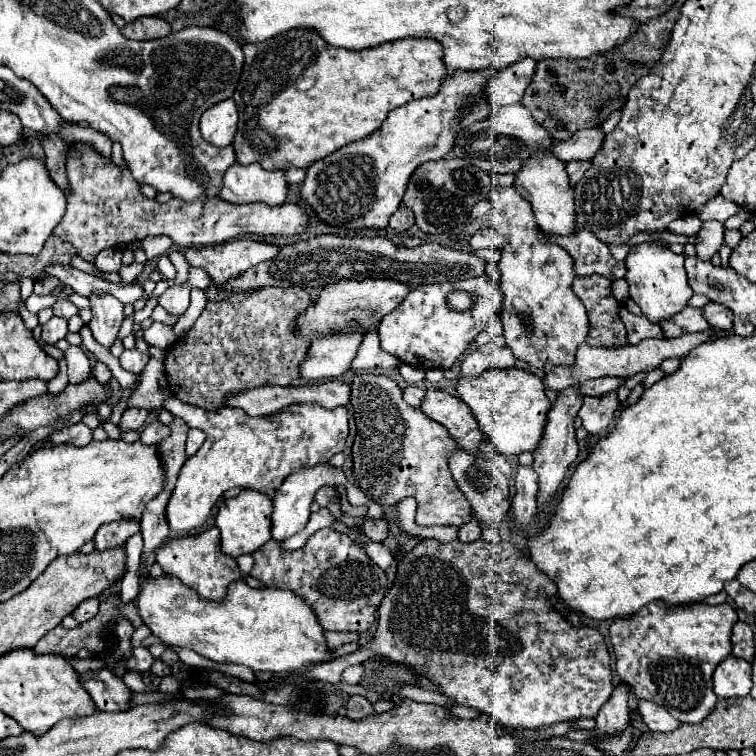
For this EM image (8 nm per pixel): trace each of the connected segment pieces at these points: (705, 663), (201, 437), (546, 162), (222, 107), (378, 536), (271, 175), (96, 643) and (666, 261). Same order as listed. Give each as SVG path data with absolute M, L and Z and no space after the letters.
M652 601L644 605L630 619L614 619L610 625L610 643L616 655L616 671L624 683L634 687L638 699L648 699L664 707L680 723L700 723L716 705L716 693L712 691L712 673L716 665L732 653L730 629L738 621L736 611L728 603L706 605L674 605L668 607L664 601Z
M190 429L188 431L188 441L186 441L186 455L192 457L200 447L202 443L206 441L206 433L200 431L200 429Z
M542 153L538 157L532 157L524 161L524 167L516 173L516 191L524 195L532 209L534 209L534 219L538 227L546 235L556 235L556 237L570 237L576 233L576 211L574 211L574 187L570 185L566 165L556 159L552 153Z
M232 99L212 105L202 113L200 119L202 137L216 147L226 147L232 143L236 125L238 125L238 109Z
M364 519L362 529L366 531L366 535L372 541L378 541L378 543L382 543L388 537L388 521L386 519L376 519L376 521L374 519Z
M256 163L232 165L224 173L224 187L220 199L228 203L256 203L282 205L288 195L288 179L284 169L268 171Z
M110 593L108 599L100 603L100 613L98 613L94 619L84 621L84 623L80 623L80 625L74 627L74 629L62 629L62 627L52 629L48 635L44 635L44 637L36 643L34 653L36 653L36 655L54 653L54 655L62 655L62 657L66 657L66 655L76 655L80 649L88 647L88 649L92 649L92 657L96 657L96 659L104 659L106 655L112 653L112 645L116 643L114 623L116 623L116 619L120 619L120 617L128 619L128 621L132 623L134 629L138 629L138 627L142 625L142 617L140 617L140 611L138 611L136 603L134 603L134 601L130 601L130 603L122 603L120 593Z
M640 243L626 257L626 265L628 265L626 281L630 283L630 299L634 299L640 305L642 315L646 319L650 319L652 323L660 323L664 319L672 319L676 313L688 307L688 299L694 295L694 291L688 283L684 255L676 255L668 247Z

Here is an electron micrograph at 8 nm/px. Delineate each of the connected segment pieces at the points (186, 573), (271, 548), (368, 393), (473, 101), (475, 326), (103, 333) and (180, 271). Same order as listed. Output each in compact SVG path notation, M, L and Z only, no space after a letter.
M216 527L202 531L202 533L196 533L196 535L170 539L164 547L158 549L156 561L168 575L178 577L184 585L196 589L200 593L200 597L206 597L206 599L212 599L212 601L224 599L228 585L242 579L242 573L238 569L236 559L222 553L220 531Z
M334 529L316 531L302 549L288 553L282 553L280 543L268 541L254 553L254 561L250 571L254 579L262 581L266 587L292 589L314 609L320 625L328 631L368 631L388 591L384 569L374 565L356 541Z
M372 373L356 375L352 381L352 407L358 425L358 433L352 445L352 461L354 461L352 475L356 477L354 485L362 489L370 501L382 507L394 507L404 497L414 497L418 503L416 523L422 527L464 525L470 521L470 503L468 499L464 499L464 493L456 487L456 481L452 479L448 465L448 459L462 447L452 439L452 435L444 425L432 421L420 409L406 405L406 401L402 399L402 389L398 387L396 381L392 381L386 375L372 375Z
M486 67L484 71L450 71L440 85L440 91L434 97L422 97L416 101L410 101L394 111L388 113L386 121L366 139L354 141L332 155L312 163L312 167L306 169L306 179L302 183L302 197L314 207L318 217L330 225L338 227L386 227L390 215L396 213L396 209L402 203L404 189L408 185L408 179L416 167L420 167L426 161L438 161L446 159L454 153L454 141L456 135L466 129L468 125L486 119L494 109L492 103L486 99L486 83L494 73L500 69Z
M488 275L456 283L420 285L408 293L396 311L380 321L380 345L384 351L396 355L402 363L420 369L448 369L460 359L460 355L464 355L474 337L486 327L490 317L502 313L502 307L502 289Z
M90 295L92 301L92 321L90 329L94 339L110 349L118 339L120 325L124 321L124 305L112 295Z
M173 251L168 257L176 269L175 283L179 285L186 283L190 265L186 261L183 253L180 251Z

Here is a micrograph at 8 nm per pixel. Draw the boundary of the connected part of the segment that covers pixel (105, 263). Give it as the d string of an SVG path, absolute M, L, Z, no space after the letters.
M104 249L104 251L100 251L100 253L96 255L94 265L96 265L98 269L102 269L102 271L118 271L118 267L122 265L120 255L122 255L120 249Z

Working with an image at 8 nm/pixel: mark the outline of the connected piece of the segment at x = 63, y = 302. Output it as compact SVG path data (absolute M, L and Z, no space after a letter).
M58 299L58 301L52 305L52 309L54 309L54 315L64 317L64 319L70 319L70 317L78 315L78 307L76 307L72 301L68 301L68 299Z

